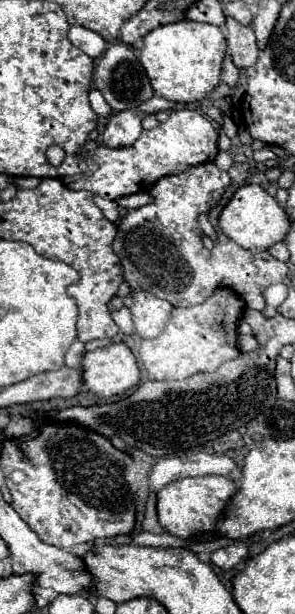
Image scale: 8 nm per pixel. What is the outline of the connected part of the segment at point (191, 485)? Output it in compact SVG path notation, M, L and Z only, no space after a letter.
M197 476L175 480L157 492L159 522L169 534L179 536L183 540L191 540L201 532L215 534L215 524L235 492L237 484L225 476Z

